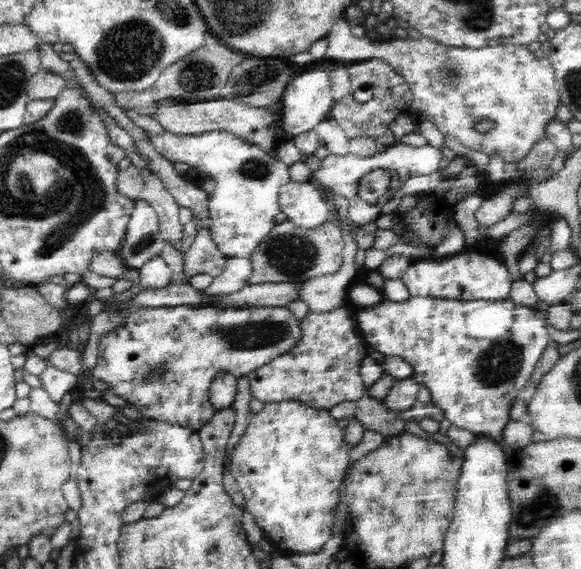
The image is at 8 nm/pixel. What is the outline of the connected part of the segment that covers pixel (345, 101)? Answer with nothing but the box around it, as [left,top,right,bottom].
[330,58,413,147]

